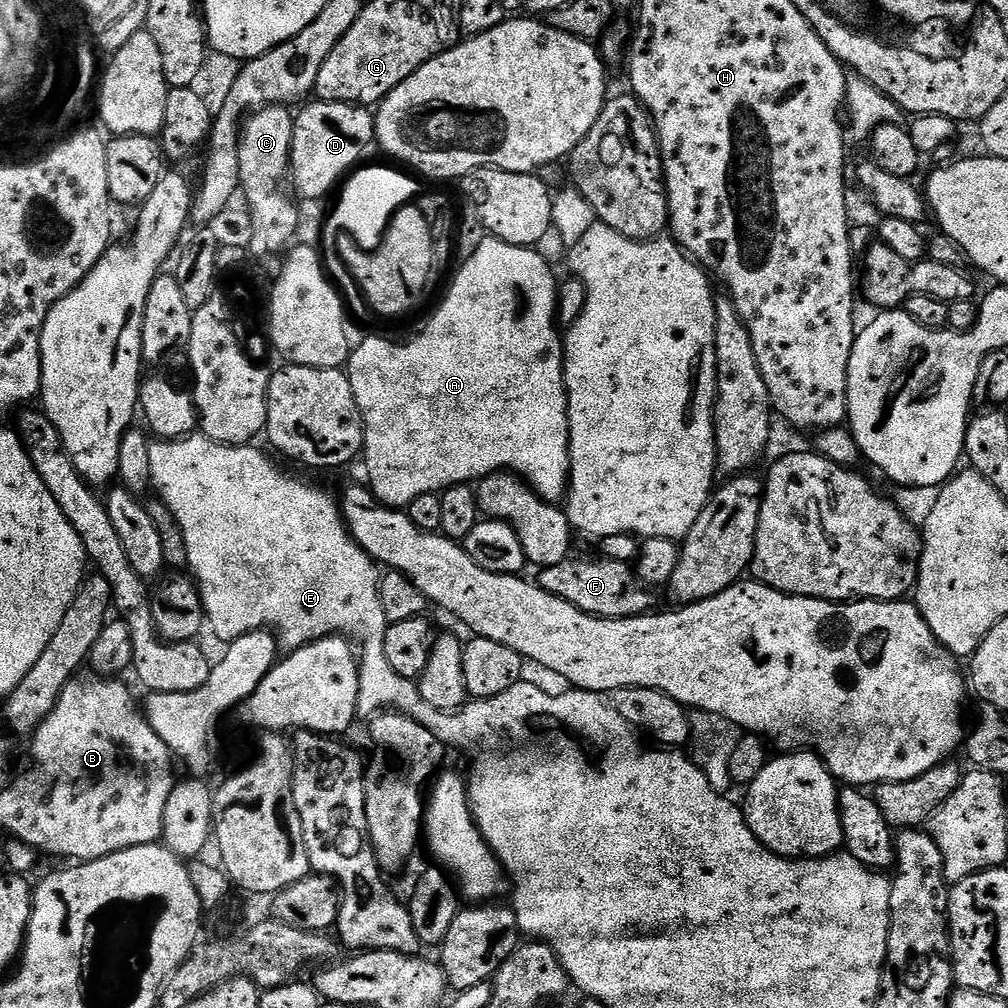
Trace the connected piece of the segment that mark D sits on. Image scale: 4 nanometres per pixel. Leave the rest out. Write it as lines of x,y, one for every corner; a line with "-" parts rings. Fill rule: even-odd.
319,98
305,103
300,110
292,122
292,153
288,159
290,188
292,184
291,191
297,197
320,200
361,163
360,155
367,150
368,143
371,145
376,139
376,117
363,104

